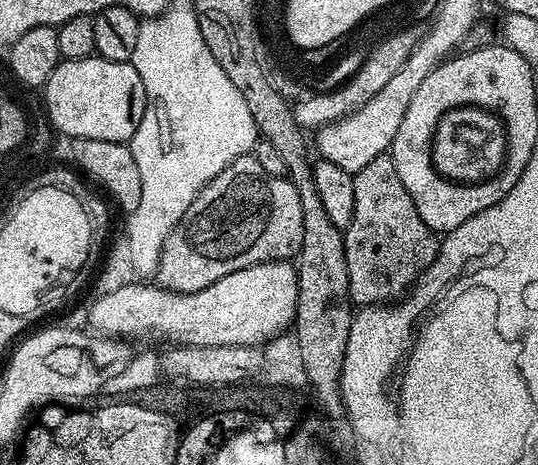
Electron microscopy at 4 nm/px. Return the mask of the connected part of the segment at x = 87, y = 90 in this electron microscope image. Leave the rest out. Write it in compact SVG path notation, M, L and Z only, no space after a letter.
M97 56L80 60L59 61L57 68L44 87L46 110L50 113L48 122L59 134L67 134L67 139L91 138L92 140L112 140L129 143L146 111L146 93L140 80L140 72L130 62L113 62Z

